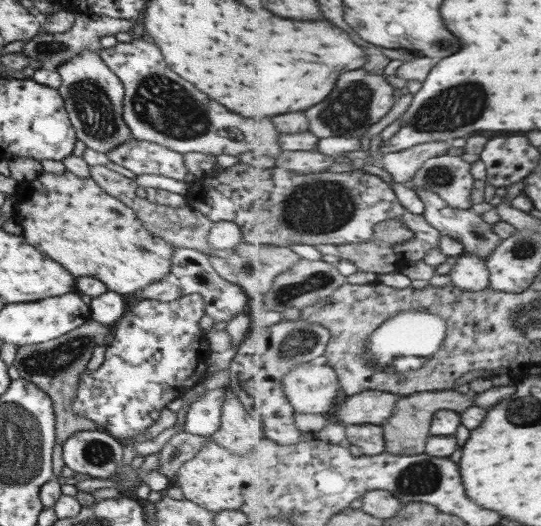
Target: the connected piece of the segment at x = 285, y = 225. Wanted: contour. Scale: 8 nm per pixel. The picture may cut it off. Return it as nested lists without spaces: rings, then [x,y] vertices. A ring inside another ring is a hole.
[[[361,169],[333,173],[330,171],[315,174],[291,173],[287,179],[289,200],[279,200],[279,210],[275,200],[255,200],[243,208],[243,214],[235,210],[235,220],[242,234],[242,243],[248,245],[272,245],[289,247],[293,244],[315,246],[341,244],[367,244],[373,235],[377,222],[395,218],[403,222],[412,232],[413,237],[399,245],[394,245],[394,252],[408,264],[424,260],[431,250],[439,246],[442,232],[439,232],[425,215],[413,214],[400,203],[395,188],[381,180],[381,176],[365,173]]]

